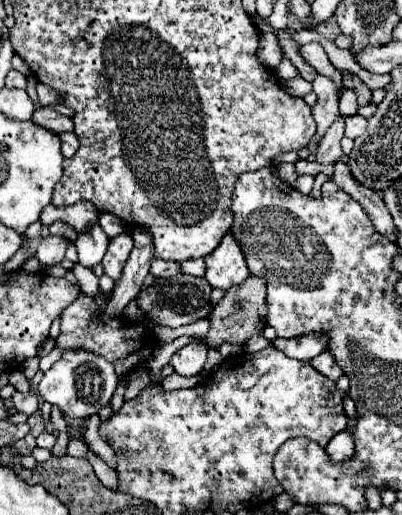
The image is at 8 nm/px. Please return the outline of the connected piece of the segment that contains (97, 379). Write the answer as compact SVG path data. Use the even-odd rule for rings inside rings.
M68 351L50 367L50 371L44 373L38 385L38 393L44 401L60 407L68 423L70 439L84 441L84 427L82 427L84 417L92 417L104 405L108 405L116 387L118 387L118 375L114 373L112 363L92 353L86 353L86 351Z

